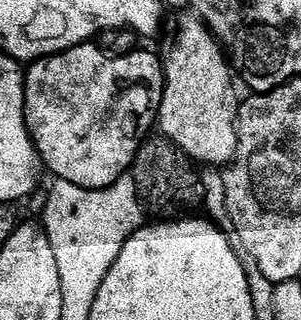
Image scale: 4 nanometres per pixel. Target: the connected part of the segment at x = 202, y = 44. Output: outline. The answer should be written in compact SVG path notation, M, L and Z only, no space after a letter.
M198 17L183 18L179 22L179 31L175 34L175 43L171 51L165 54L163 64L163 99L159 109L157 123L162 137L177 144L196 163L204 167L223 168L235 161L239 150L239 107L240 95L235 95L235 86L231 83L231 66L223 55L220 43L214 34L203 25Z

